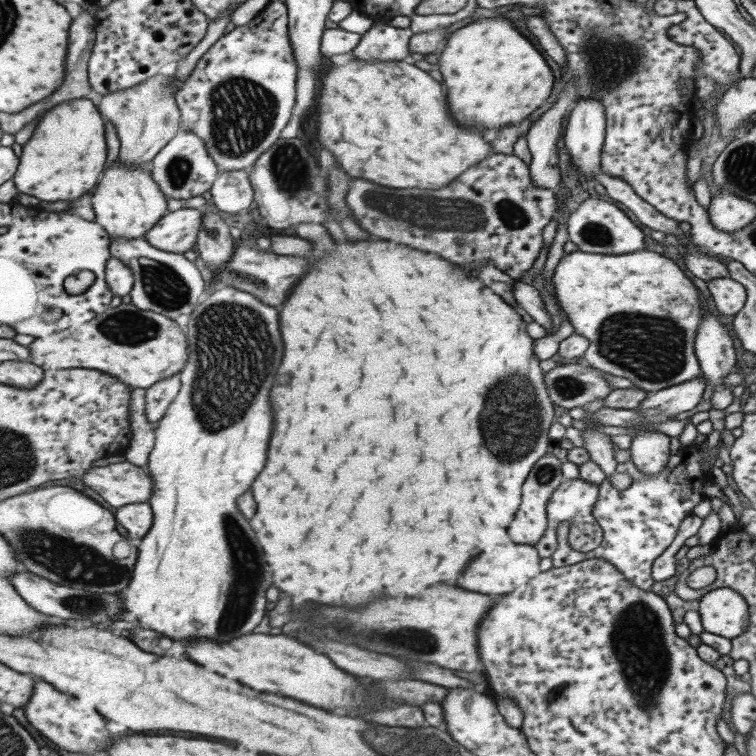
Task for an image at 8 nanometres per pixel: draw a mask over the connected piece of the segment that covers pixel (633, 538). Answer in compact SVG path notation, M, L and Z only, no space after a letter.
M706 441L681 447L669 455L666 467L659 474L646 476L641 474L629 460L616 463L614 472L627 474L631 478L629 488L615 490L608 483L607 476L599 484L598 498L594 502L591 514L602 528L602 539L597 548L589 552L577 552L566 541L568 522L561 522L556 529L556 547L548 556L551 566L559 568L587 559L603 559L612 564L633 586L649 591L654 580L650 577L652 562L664 552L675 538L679 523L692 514L693 507L705 498L702 487L710 481L709 470L718 464L717 447L709 451L709 463L701 467L700 456L706 448Z

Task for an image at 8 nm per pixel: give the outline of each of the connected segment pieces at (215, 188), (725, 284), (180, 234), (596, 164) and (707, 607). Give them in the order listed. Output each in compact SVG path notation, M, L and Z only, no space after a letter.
M247 170L221 171L208 190L210 192L209 207L214 211L246 212L253 206L253 191L248 179Z
M715 278L706 284L713 304L720 314L733 316L743 306L746 299L745 290L731 278Z
M181 208L166 212L153 228L149 228L143 239L149 246L163 252L182 254L186 250L194 250L201 218L203 209Z
M579 99L574 105L570 112L565 116L564 129L561 133L561 141L564 143L570 155L570 161L574 164L581 172L583 176L593 179L595 183L596 178L594 174L600 169L600 152L602 142L604 139L604 108L602 102L597 99Z
M729 587L716 588L697 600L697 614L703 631L739 638L748 625L748 606L740 594Z

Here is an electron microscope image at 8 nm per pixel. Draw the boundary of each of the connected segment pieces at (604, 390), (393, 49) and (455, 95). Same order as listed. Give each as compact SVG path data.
M581 361L566 362L544 373L544 385L552 404L561 408L583 407L612 392L601 371Z
M377 22L360 35L359 42L350 50L353 58L359 60L389 61L408 60L408 40L412 35L410 27L395 28L386 22Z
M482 16L453 31L435 67L443 76L443 86L447 86L453 118L467 126L501 128L517 124L541 106L553 84L541 54L503 17Z

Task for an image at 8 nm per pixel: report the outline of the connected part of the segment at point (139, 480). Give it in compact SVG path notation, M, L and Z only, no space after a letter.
M124 461L101 467L92 465L77 482L89 486L113 508L119 508L148 502L153 488L149 477L146 465L135 466Z

